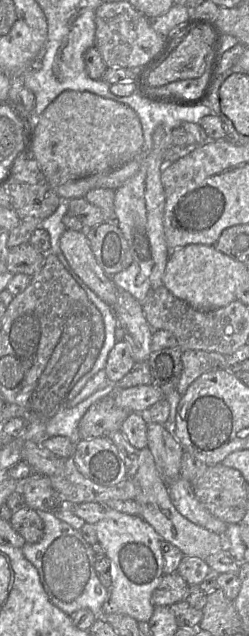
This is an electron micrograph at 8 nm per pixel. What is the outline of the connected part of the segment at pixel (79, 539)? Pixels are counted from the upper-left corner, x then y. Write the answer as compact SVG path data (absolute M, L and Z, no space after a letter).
M35 511L44 523L43 537L37 543L26 542L21 550L37 569L50 602L69 616L81 609L101 616L107 606L110 589L103 586L97 576L92 546L82 537L80 530L59 520L53 513Z

